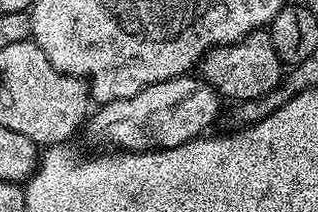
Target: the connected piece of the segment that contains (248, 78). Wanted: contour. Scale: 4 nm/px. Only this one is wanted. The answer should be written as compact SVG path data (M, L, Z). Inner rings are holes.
M269 30L254 31L245 35L239 43L229 43L227 47L213 47L207 51L200 64L200 78L223 100L238 99L249 101L261 99L269 91L282 86L284 64L272 49Z

